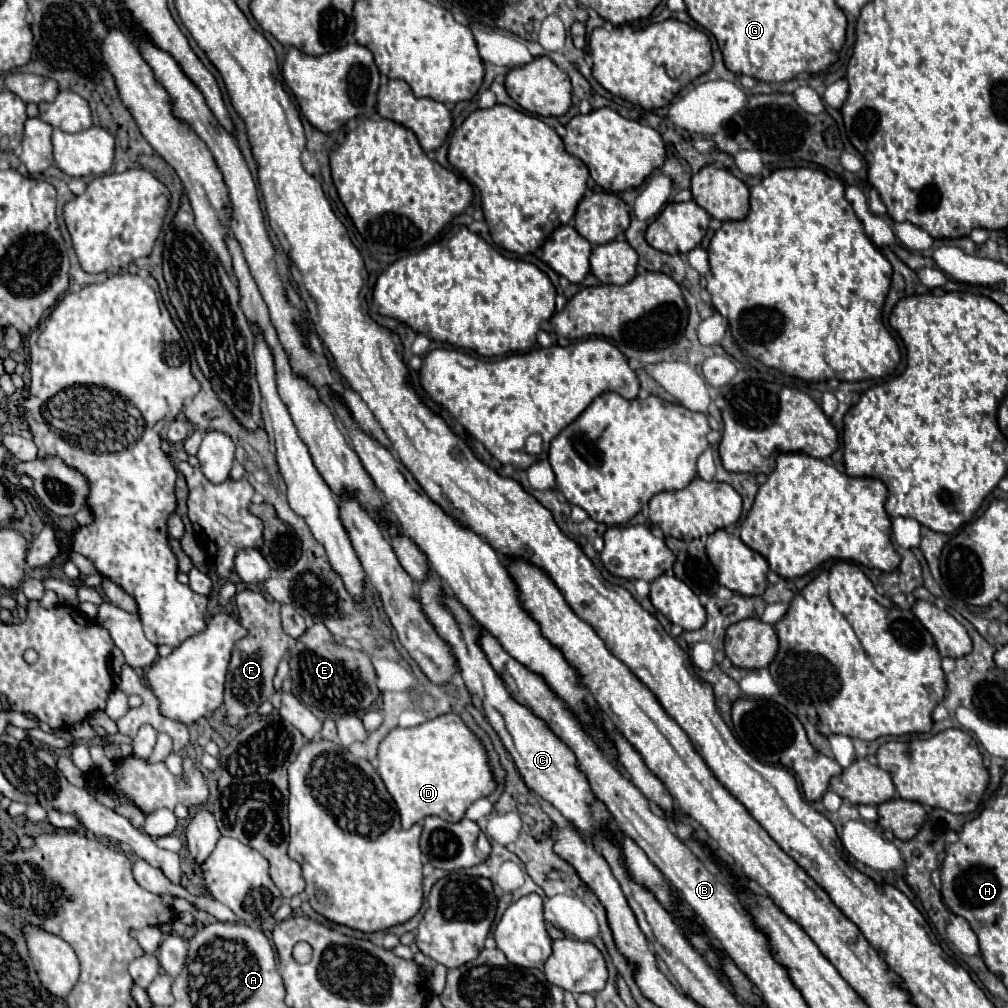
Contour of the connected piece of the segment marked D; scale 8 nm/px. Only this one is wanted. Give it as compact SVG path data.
M443 714L415 728L393 728L379 744L377 756L377 770L399 808L403 828L411 828L427 816L459 822L475 800L497 788L483 742L457 714Z

